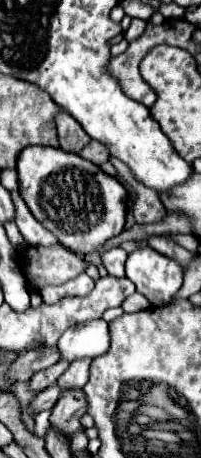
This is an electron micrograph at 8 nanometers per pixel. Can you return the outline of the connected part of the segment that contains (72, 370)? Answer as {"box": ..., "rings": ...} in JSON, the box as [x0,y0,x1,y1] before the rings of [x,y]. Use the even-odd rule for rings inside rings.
{"box":[59,359,91,389],"rings":[[[77,359],[75,363],[71,363],[71,367],[59,377],[59,387],[61,389],[81,389],[87,379],[89,379],[89,365],[91,359]]]}

